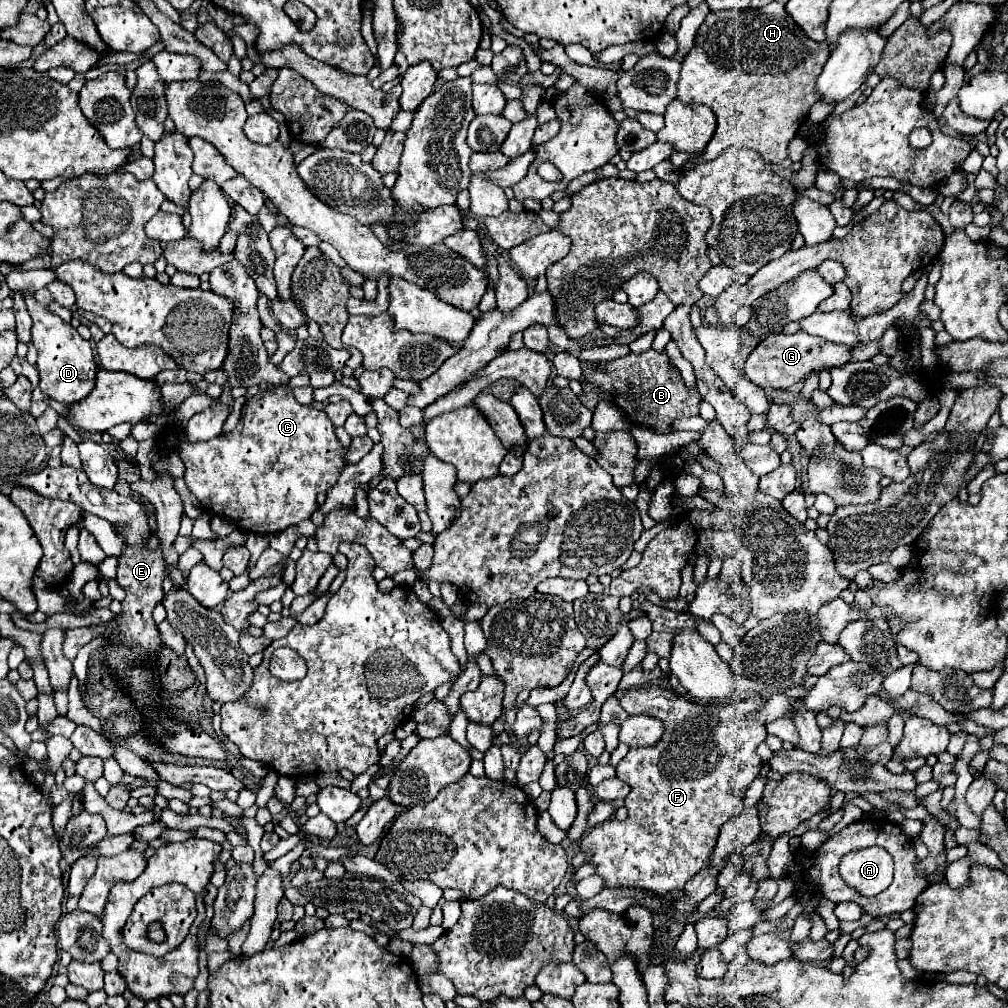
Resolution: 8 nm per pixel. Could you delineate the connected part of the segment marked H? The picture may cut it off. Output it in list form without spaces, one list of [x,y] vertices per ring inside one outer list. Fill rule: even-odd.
[[[771,2],[757,10],[747,8],[741,12],[709,12],[709,16],[695,34],[695,44],[691,52],[683,60],[681,78],[677,82],[677,98],[683,104],[705,104],[713,108],[713,114],[717,116],[717,130],[707,144],[703,156],[693,158],[689,164],[715,160],[725,148],[757,150],[765,162],[785,160],[789,142],[805,124],[809,108],[819,100],[819,94],[815,94],[815,80],[821,74],[827,58],[827,44],[819,44],[807,38],[803,30],[793,22],[793,18],[785,12],[785,6],[779,2]]]

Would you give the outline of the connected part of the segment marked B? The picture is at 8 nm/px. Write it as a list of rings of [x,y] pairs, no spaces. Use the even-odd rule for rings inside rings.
[[[649,348],[645,354],[639,356],[631,352],[629,356],[623,356],[611,364],[603,364],[603,368],[605,372],[593,374],[593,370],[587,364],[583,366],[587,380],[587,384],[583,384],[585,388],[583,404],[591,410],[595,410],[597,406],[597,390],[601,388],[611,394],[611,400],[627,414],[631,422],[643,424],[657,432],[669,432],[669,426],[675,418],[699,414],[699,400],[701,400],[699,392],[689,394],[679,370],[669,368],[669,356],[665,352],[659,354],[653,348]]]

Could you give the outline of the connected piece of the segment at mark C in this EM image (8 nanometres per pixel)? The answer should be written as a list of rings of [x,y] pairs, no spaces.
[[[275,388],[273,392],[259,392],[249,404],[243,406],[243,416],[237,428],[229,434],[221,434],[207,442],[187,444],[183,432],[175,428],[165,428],[159,442],[165,446],[165,436],[169,444],[181,448],[181,460],[185,462],[185,482],[189,490],[199,498],[205,510],[231,518],[239,528],[257,534],[277,534],[289,526],[297,526],[301,520],[309,518],[317,508],[317,494],[327,492],[347,466],[347,452],[339,438],[335,436],[335,426],[325,412],[311,406],[297,404],[291,388]]]

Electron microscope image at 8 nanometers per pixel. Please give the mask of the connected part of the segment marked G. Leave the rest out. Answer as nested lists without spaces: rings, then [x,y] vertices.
[[[803,330],[795,332],[795,334],[773,334],[767,336],[747,358],[745,362],[745,376],[757,384],[757,382],[765,382],[761,388],[789,388],[793,386],[797,380],[805,378],[809,372],[813,370],[821,370],[821,368],[831,368],[831,366],[841,366],[845,362],[851,360],[851,348],[843,346],[843,344],[831,344],[825,342],[823,338],[811,336]]]

